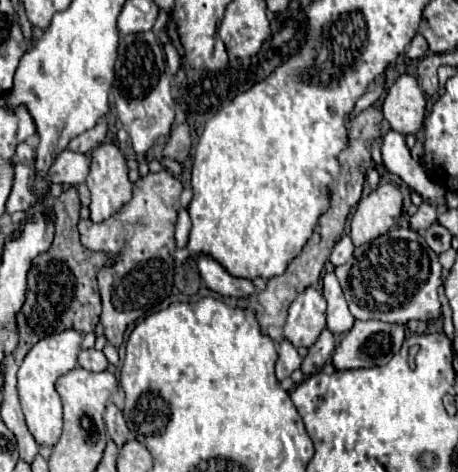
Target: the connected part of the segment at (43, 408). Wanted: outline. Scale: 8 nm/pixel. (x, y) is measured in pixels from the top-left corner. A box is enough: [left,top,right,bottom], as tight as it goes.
[18,328,82,446]

